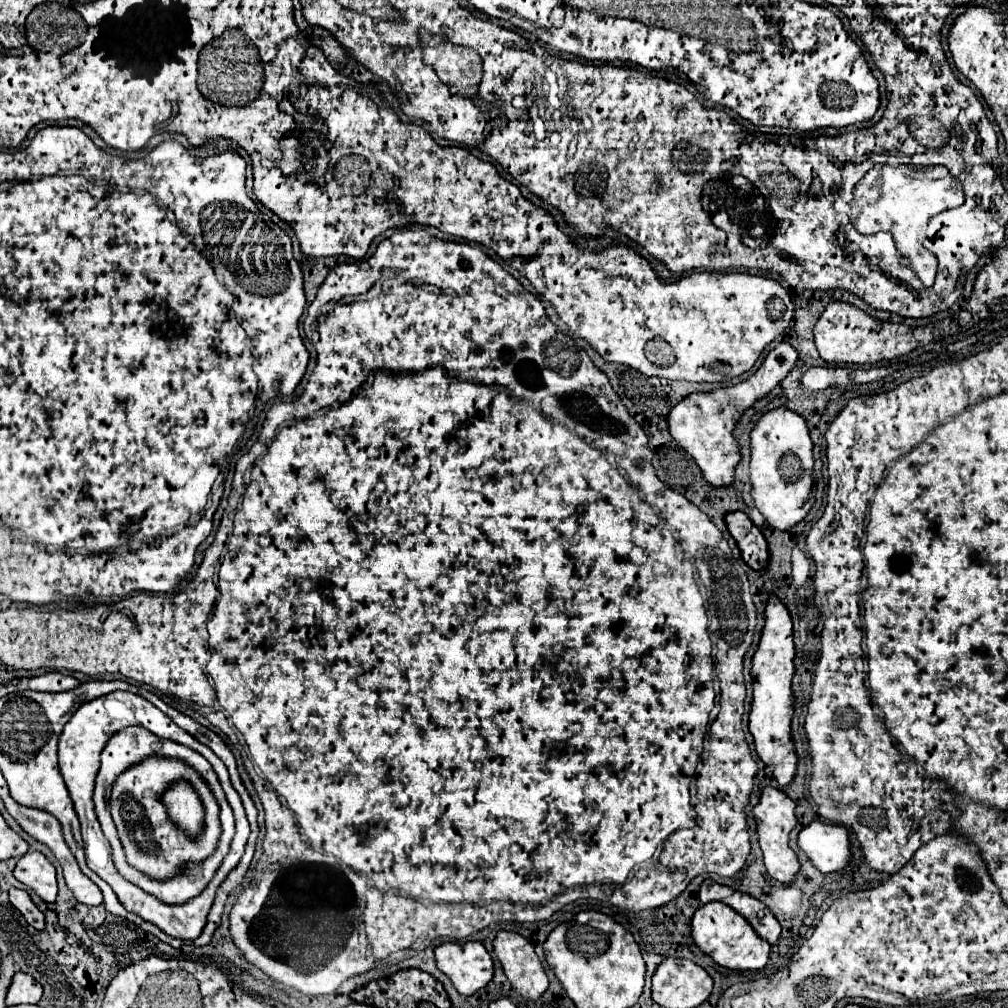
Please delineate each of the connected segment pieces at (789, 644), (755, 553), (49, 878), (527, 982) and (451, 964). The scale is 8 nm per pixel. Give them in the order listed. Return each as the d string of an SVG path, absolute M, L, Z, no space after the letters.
M769 593L765 605L765 627L761 631L761 639L757 651L751 661L753 675L753 703L749 713L749 731L755 741L755 751L759 759L773 771L775 779L781 787L785 787L795 775L795 747L791 741L791 717L793 717L793 695L791 695L791 677L795 673L793 667L795 647L793 647L793 625L785 605Z
M731 511L725 517L727 529L739 545L743 561L753 569L763 569L769 559L767 541L763 533L753 525L753 521L743 511Z
M29 851L17 859L13 869L17 881L31 887L43 901L55 901L57 897L57 879L55 867L39 851Z
M499 931L493 941L493 951L519 995L537 1001L547 991L549 979L533 951L533 945L525 937L513 931Z
M479 941L441 943L435 947L435 961L461 995L473 995L493 977L493 959Z

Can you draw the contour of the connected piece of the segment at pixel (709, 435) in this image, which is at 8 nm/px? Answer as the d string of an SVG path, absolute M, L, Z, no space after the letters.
M781 341L773 351L769 351L761 367L747 381L739 381L731 387L719 387L709 393L691 393L669 411L667 425L671 437L697 461L707 483L721 487L733 481L733 469L739 463L739 445L733 439L733 427L737 419L749 405L765 397L777 383L781 383L795 361L797 349L791 343Z

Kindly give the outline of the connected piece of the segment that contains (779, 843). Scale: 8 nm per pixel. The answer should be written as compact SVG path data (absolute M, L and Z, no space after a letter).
M765 787L761 791L759 803L753 807L753 819L757 825L757 835L759 835L759 845L763 851L763 863L767 873L781 881L781 883L791 883L795 873L799 871L799 861L797 855L789 849L789 831L795 827L795 803L785 795L785 791L777 787Z

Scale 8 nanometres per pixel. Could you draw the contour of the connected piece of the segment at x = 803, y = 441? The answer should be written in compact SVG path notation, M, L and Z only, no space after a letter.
M785 407L765 413L751 431L751 497L765 521L775 529L791 529L805 519L805 509L813 485L813 443L805 419Z

